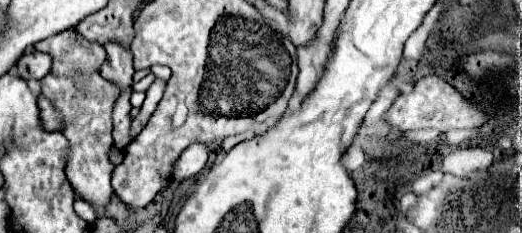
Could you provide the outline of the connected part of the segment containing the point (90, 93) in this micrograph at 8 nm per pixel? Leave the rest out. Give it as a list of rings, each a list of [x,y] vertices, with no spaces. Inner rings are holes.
[[[73,29],[47,37],[35,43],[33,47],[51,55],[53,59],[51,71],[39,81],[39,85],[41,85],[41,93],[51,101],[51,105],[61,113],[63,119],[61,133],[69,141],[67,155],[65,155],[67,179],[71,181],[79,197],[91,201],[97,213],[103,213],[105,205],[113,195],[113,187],[111,187],[113,163],[109,161],[107,151],[113,147],[111,111],[115,99],[119,97],[119,87],[115,83],[107,83],[107,79],[99,75],[99,69],[105,61],[105,49],[99,43],[91,43],[83,39]]]

